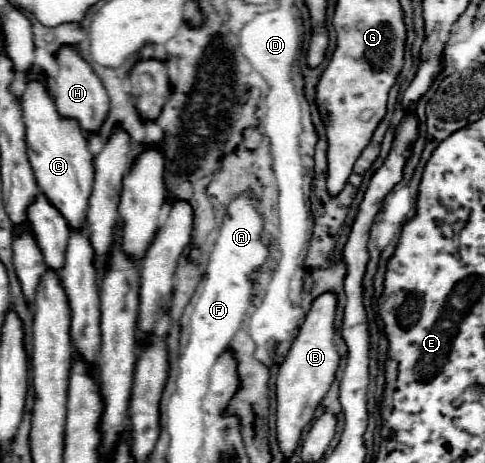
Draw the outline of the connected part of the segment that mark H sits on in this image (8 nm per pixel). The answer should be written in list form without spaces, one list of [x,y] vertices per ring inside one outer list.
[[[66,43],[60,45],[60,49],[56,51],[56,63],[58,63],[58,77],[54,81],[52,97],[54,97],[58,113],[62,117],[78,119],[84,131],[96,133],[108,113],[108,95],[106,95],[102,81],[96,77],[90,63],[84,61],[82,53],[74,45],[66,45]]]

